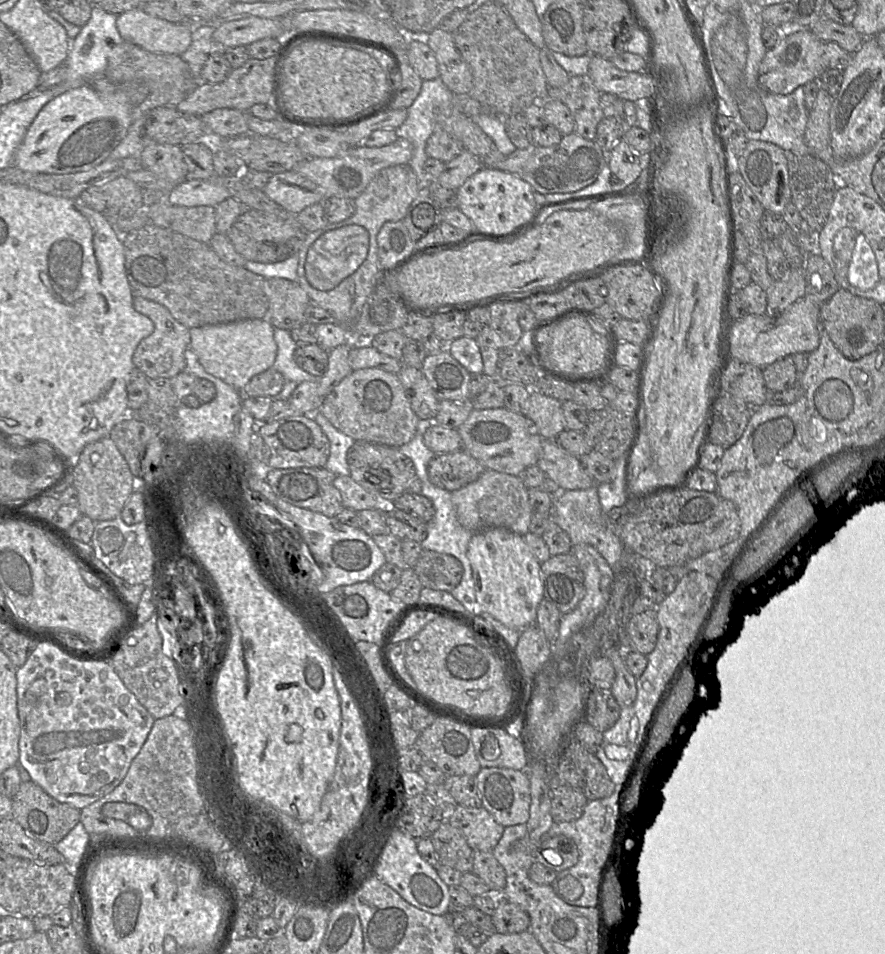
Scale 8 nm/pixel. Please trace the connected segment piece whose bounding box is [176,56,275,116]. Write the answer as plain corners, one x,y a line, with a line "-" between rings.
275,56
264,60
250,58
241,67
232,70
229,76
220,83
199,82
197,87
176,108
182,113
203,116
216,109
235,109
247,112
257,104
270,106
274,62

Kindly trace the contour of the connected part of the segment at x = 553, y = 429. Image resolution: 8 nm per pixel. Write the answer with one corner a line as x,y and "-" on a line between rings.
531,390
524,415
544,440
553,440
566,429
562,402
537,390

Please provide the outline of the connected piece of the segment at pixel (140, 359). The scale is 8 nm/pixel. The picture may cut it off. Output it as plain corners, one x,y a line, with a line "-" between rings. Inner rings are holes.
141,297
133,298
133,308
147,316
154,324
152,334
142,339
132,357
133,364
148,378
171,379
183,372
186,366
185,350
190,344
189,329
179,323
161,304

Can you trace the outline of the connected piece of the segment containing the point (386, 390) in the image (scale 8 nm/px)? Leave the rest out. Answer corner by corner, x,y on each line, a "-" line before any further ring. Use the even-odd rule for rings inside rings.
378,368
352,371
325,397
319,411
355,441
401,447
416,435
419,418
411,408
398,374

